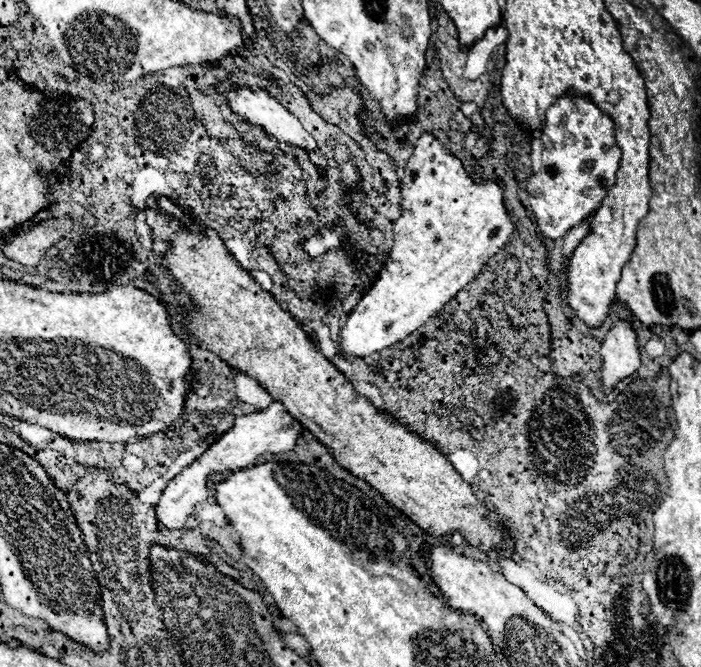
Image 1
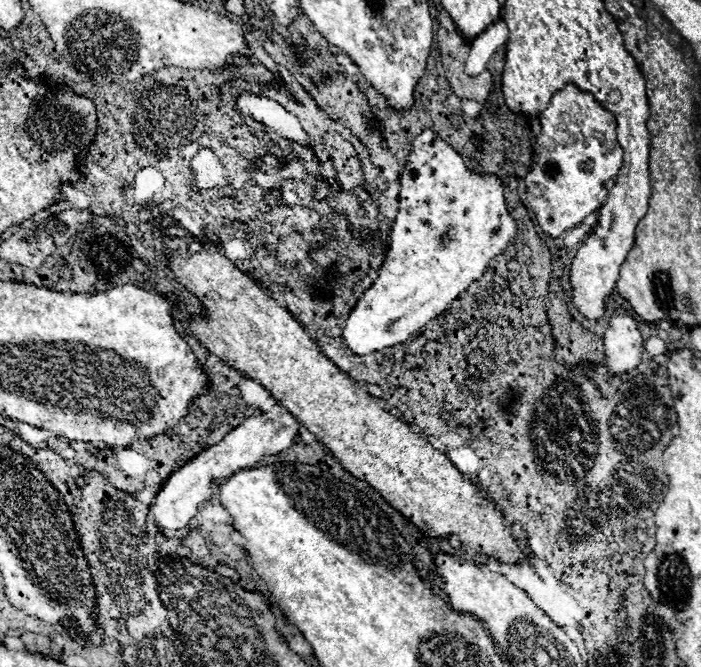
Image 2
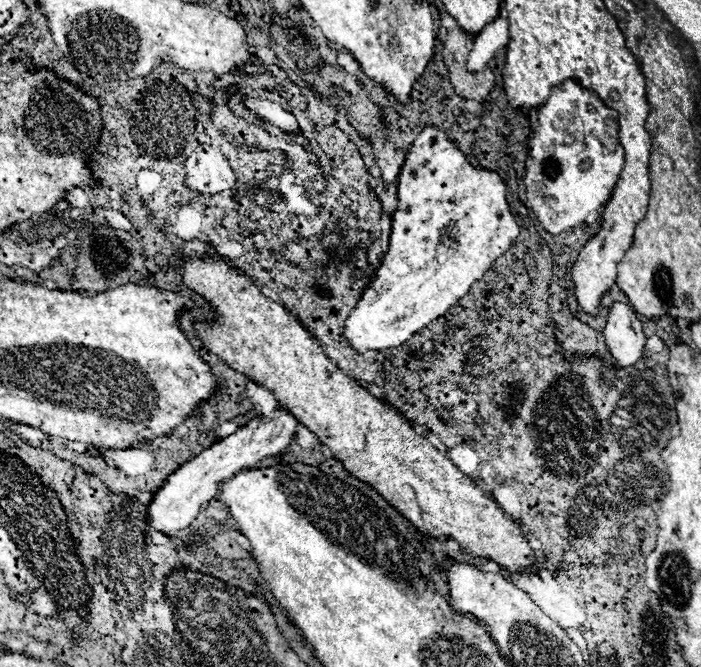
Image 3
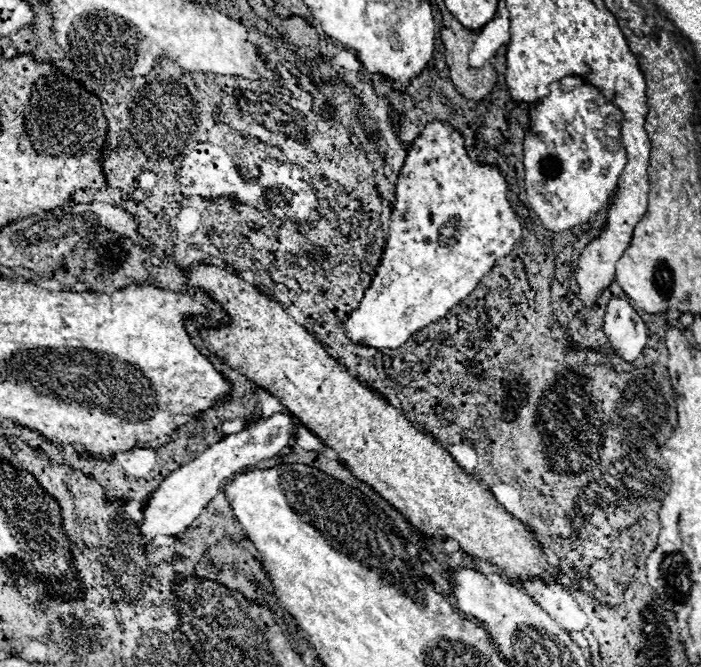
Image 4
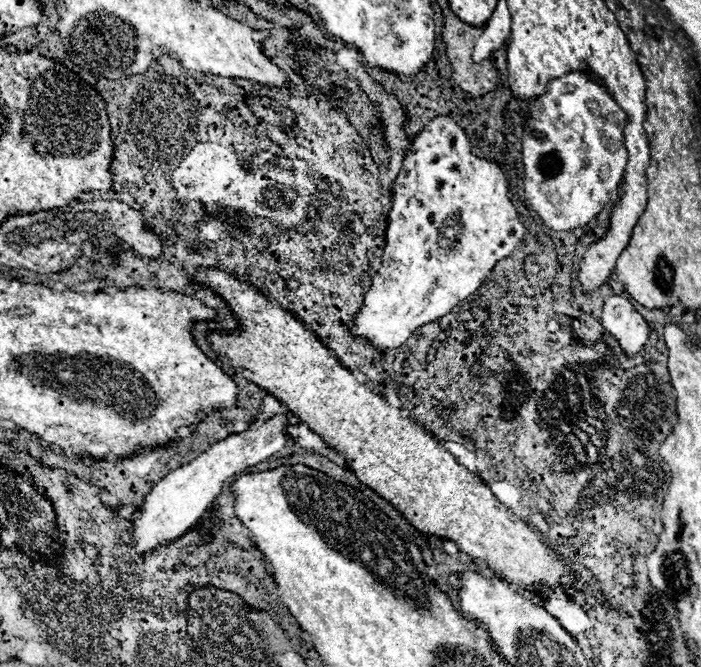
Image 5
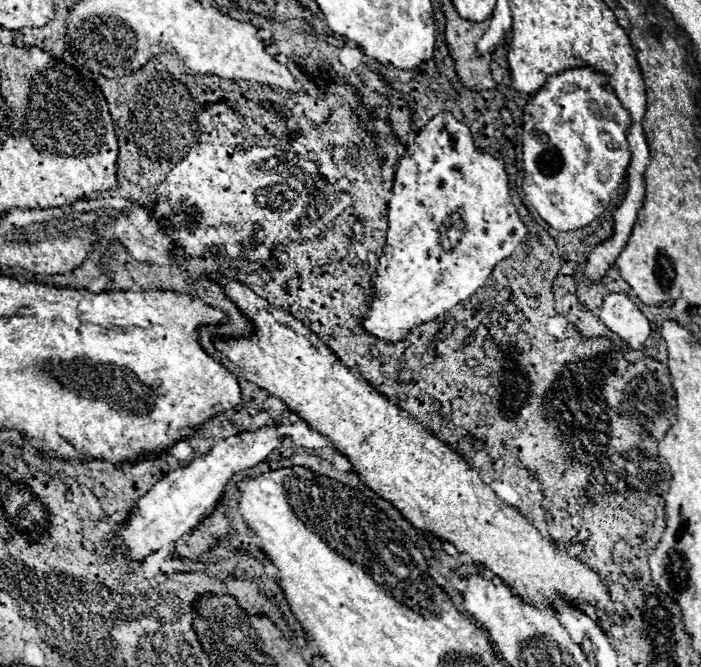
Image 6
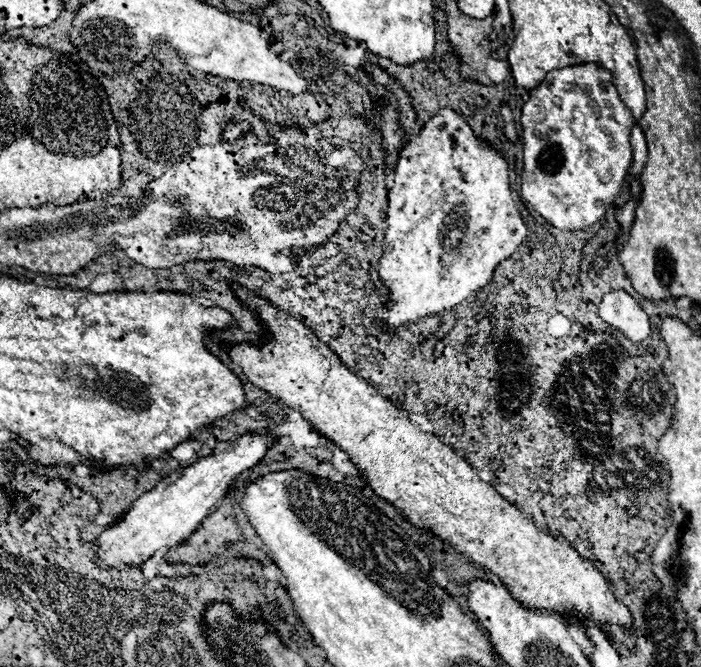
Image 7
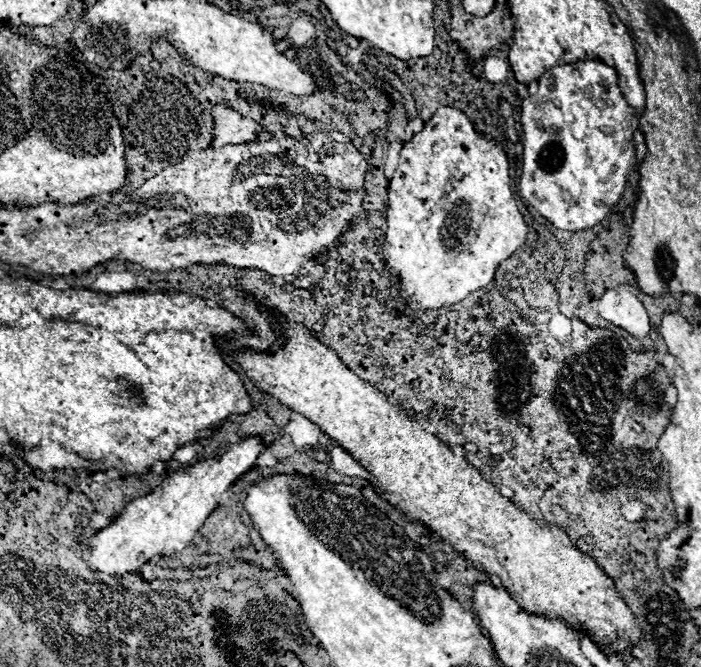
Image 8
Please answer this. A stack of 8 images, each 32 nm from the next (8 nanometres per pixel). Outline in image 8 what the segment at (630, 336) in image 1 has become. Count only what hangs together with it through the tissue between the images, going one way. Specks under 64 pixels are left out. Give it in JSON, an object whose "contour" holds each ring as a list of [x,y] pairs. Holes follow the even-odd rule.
{"contour":[[[628,286],[608,290],[598,300],[598,316],[626,330],[634,338],[644,338],[650,332],[650,318],[642,302],[630,292]]]}

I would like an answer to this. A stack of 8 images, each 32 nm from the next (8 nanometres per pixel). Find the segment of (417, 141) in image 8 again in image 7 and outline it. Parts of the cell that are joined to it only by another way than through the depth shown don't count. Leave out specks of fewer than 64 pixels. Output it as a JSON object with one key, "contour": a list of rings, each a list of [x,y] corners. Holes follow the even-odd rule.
{"contour":[[[442,108],[432,116],[414,140],[404,146],[388,192],[386,216],[388,230],[378,276],[388,290],[388,300],[374,312],[372,326],[376,330],[384,330],[386,324],[392,328],[414,324],[426,316],[440,314],[442,310],[460,304],[464,298],[488,284],[494,268],[512,256],[528,234],[528,228],[510,196],[506,160],[480,144],[464,118],[450,108]]]}

